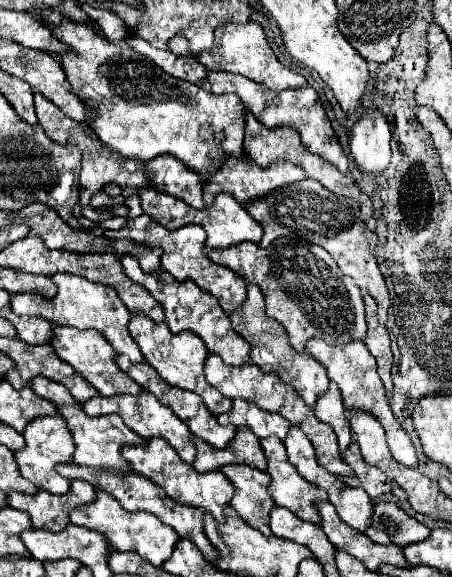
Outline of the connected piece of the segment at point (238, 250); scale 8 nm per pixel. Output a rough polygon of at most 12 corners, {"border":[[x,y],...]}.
{"border":[[296,236],[210,250],[294,350],[366,338],[360,288]]}

